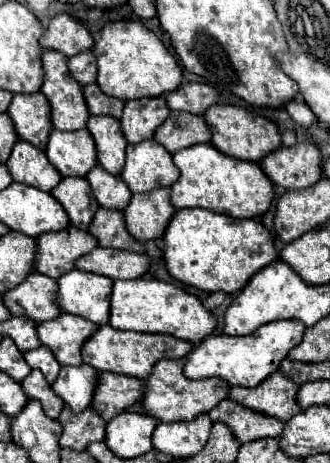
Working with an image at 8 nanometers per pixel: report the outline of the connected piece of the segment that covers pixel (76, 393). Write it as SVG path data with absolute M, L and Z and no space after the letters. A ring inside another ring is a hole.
M88 364L82 366L62 366L52 390L62 398L62 402L72 412L82 412L90 406L94 386L96 386L96 370Z

